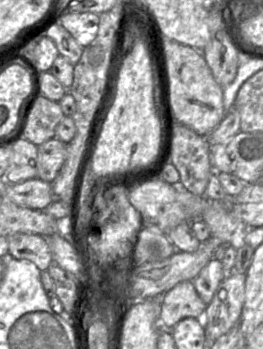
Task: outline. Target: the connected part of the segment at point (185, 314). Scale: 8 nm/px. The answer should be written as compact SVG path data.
M183 281L160 298L160 324L172 329L185 318L197 319L205 310L192 281Z

